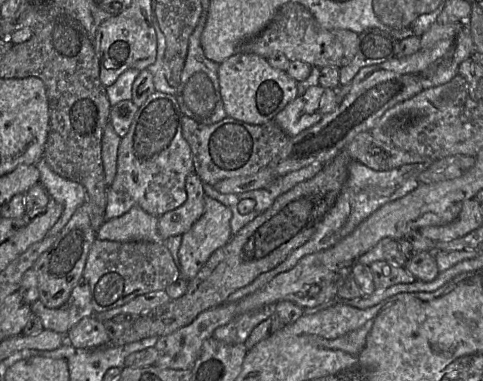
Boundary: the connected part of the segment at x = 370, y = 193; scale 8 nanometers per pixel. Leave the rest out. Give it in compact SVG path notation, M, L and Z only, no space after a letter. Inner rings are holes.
M351 160L348 166L348 177L335 204L325 214L313 236L302 246L295 249L288 258L274 269L259 275L252 283L232 293L226 302L244 298L262 288L277 275L291 270L303 257L328 249L345 236L349 235L362 221L383 205L402 198L413 191L419 184L418 176L427 164L410 163L389 170L374 170L369 166Z

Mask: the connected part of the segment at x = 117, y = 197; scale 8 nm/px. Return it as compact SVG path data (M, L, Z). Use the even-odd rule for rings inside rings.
M154 91L139 106L128 133L119 144L116 176L106 192L105 220L125 214L134 205L159 217L186 201L185 183L193 171L193 161L191 148L182 134L182 115L177 100L159 91Z

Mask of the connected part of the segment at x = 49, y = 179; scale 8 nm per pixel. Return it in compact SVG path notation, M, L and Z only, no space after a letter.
M42 157L36 164L40 172L40 183L50 195L51 200L63 205L63 213L50 228L46 236L57 236L68 223L74 212L86 200L86 189L78 183L56 174Z

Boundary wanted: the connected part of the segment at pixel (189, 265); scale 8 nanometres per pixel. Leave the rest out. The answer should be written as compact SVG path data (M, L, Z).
M206 196L203 215L182 235L178 251L182 278L192 280L210 256L231 240L231 218L227 206Z

